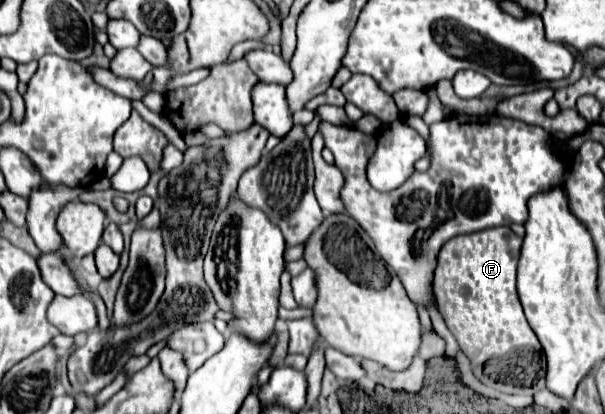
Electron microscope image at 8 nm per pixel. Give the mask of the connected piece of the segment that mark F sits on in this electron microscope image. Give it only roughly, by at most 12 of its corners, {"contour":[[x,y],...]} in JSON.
{"contour":[[509,226],[443,244],[437,306],[477,378],[541,350]]}

